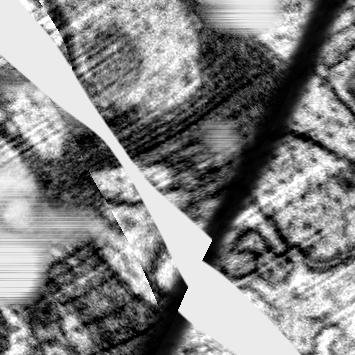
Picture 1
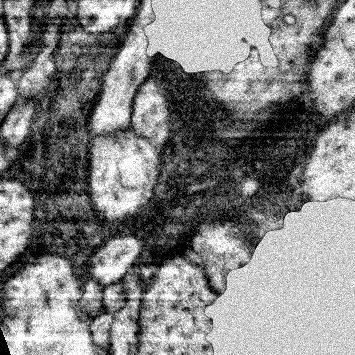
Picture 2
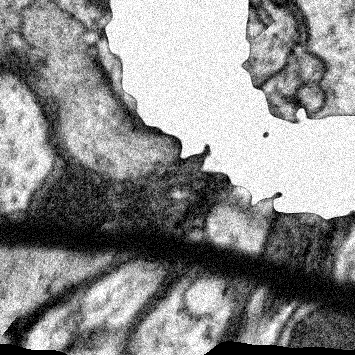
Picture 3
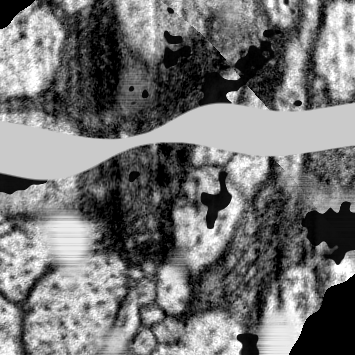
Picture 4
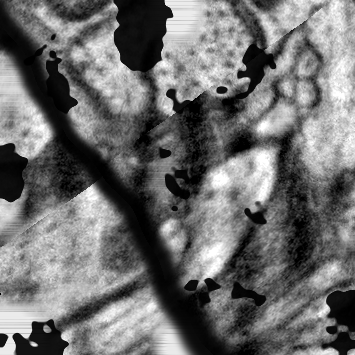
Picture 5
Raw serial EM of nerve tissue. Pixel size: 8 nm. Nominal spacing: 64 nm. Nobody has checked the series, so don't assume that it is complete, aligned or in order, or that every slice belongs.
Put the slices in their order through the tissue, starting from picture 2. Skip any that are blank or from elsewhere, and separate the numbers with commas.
2, 4, 5, 1, 3

